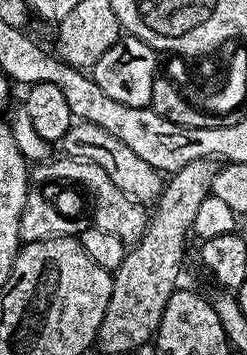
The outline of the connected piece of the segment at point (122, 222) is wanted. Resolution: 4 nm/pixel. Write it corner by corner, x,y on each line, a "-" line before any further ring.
52,158
44,163
34,165
34,179
36,176
39,180
72,180
73,183
80,184
91,195
90,223
97,230
105,230
108,234
121,238
121,242
125,245
136,244
147,229
148,209
139,201
129,198
129,194
125,194
125,190
113,186
109,174
105,174
105,170
101,170
101,166
93,166
93,162
84,160
62,159

